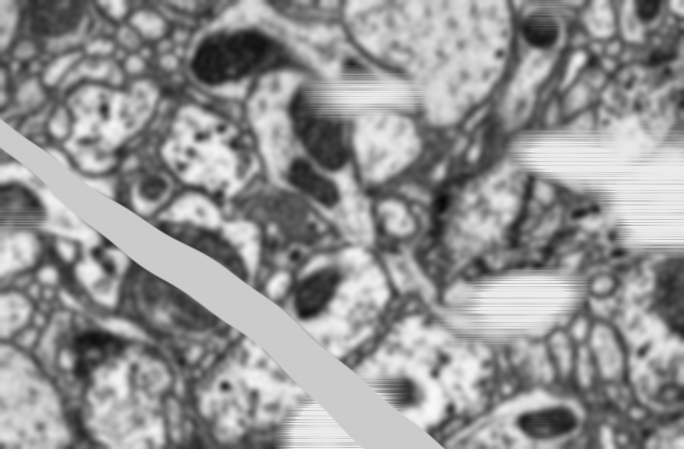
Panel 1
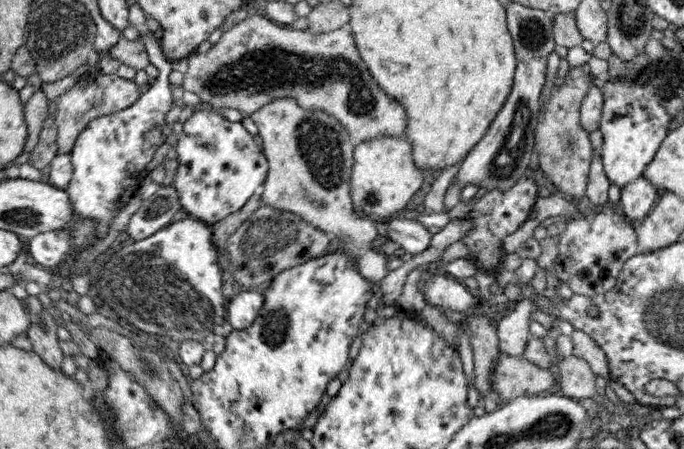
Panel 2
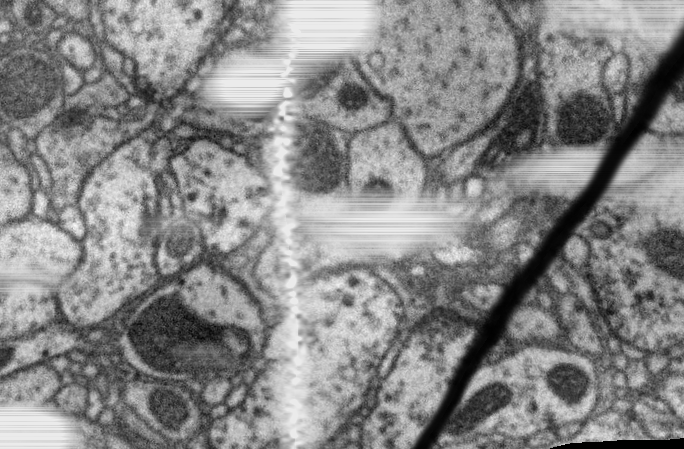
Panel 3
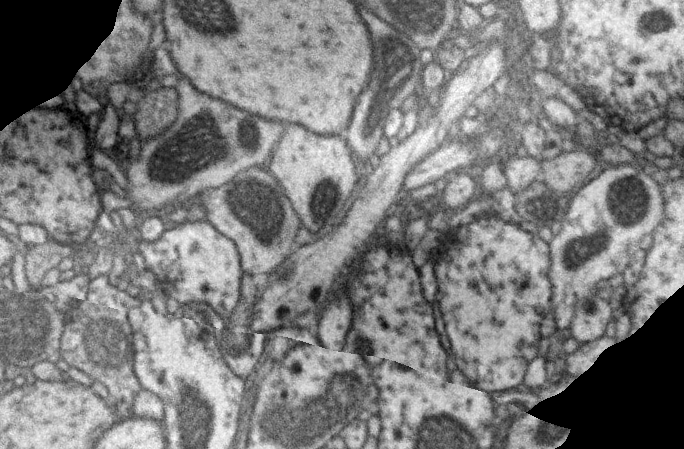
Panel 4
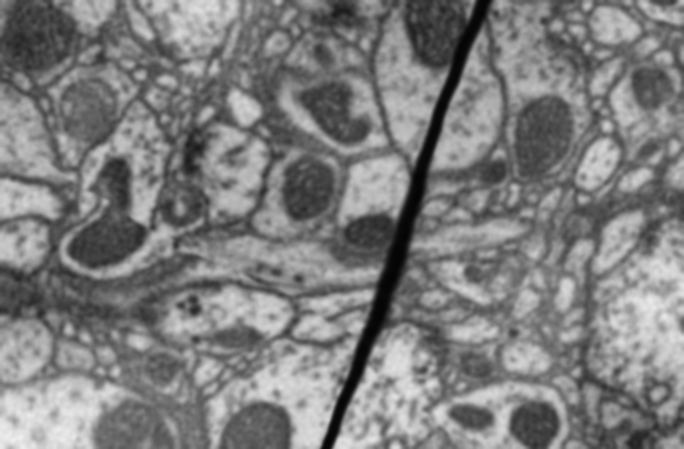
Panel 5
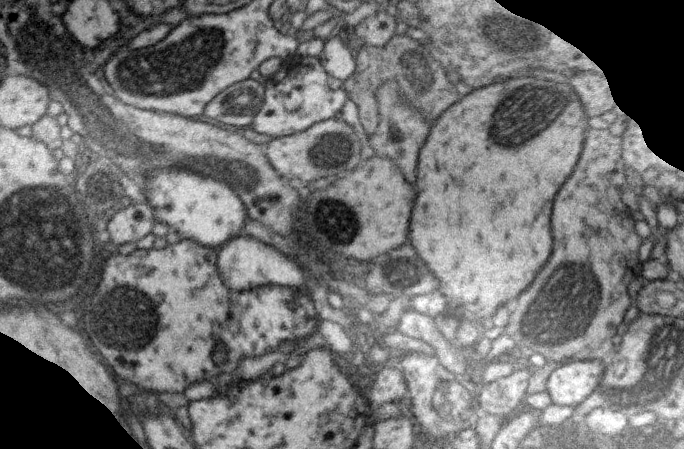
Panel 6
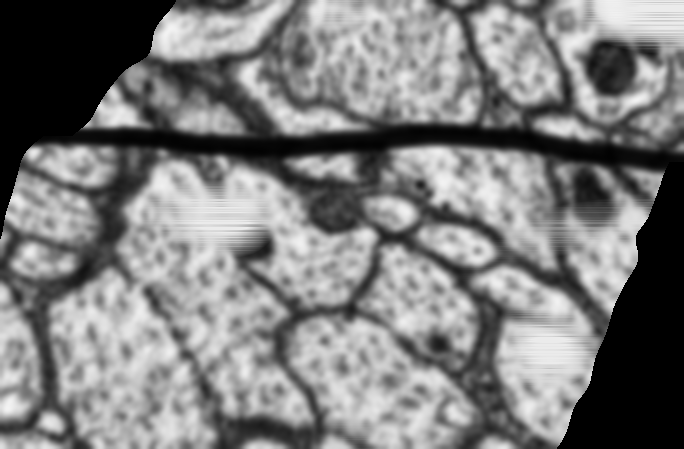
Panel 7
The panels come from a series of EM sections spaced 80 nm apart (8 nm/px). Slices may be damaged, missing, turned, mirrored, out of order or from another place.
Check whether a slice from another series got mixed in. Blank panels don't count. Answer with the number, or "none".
7

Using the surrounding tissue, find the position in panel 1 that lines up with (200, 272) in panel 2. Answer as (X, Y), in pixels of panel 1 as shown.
(243, 251)

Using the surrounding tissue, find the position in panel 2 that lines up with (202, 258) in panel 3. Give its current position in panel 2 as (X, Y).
(181, 223)

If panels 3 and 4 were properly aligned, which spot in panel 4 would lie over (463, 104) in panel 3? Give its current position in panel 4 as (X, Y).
(324, 61)

